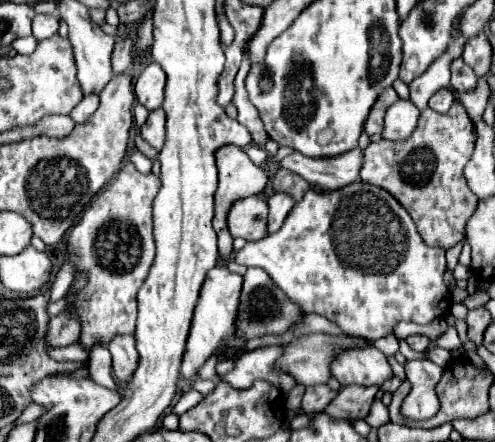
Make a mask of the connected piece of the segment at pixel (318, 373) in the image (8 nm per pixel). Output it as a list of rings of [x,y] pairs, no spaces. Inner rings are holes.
[[[308,334],[308,336],[300,336],[294,338],[292,344],[288,344],[284,348],[284,356],[278,360],[278,366],[292,374],[296,378],[298,384],[304,386],[314,386],[314,384],[326,384],[332,378],[330,366],[334,362],[334,358],[350,348],[364,348],[364,346],[372,346],[368,340],[360,340],[360,338],[352,338],[352,336],[328,336],[328,334]]]

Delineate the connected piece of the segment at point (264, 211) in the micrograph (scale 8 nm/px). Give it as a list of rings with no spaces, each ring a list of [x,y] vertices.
[[[248,196],[236,200],[228,210],[228,230],[234,238],[260,240],[264,238],[264,226],[268,216],[268,204],[262,196]]]

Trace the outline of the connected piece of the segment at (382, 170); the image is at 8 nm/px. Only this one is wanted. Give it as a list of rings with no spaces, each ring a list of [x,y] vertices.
[[[458,102],[446,114],[426,108],[420,114],[418,128],[408,140],[380,140],[364,150],[360,178],[392,192],[416,222],[422,240],[428,246],[446,250],[464,238],[466,222],[478,206],[478,198],[470,192],[464,180],[464,166],[472,158],[474,144],[474,124]]]

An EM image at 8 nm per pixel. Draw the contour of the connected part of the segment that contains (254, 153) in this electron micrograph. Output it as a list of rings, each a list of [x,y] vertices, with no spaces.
[[[250,144],[250,146],[246,146],[244,150],[246,150],[246,154],[250,156],[250,160],[252,160],[256,166],[260,166],[260,164],[264,162],[264,158],[266,158],[266,150],[260,148],[260,146],[256,146],[256,144]]]

